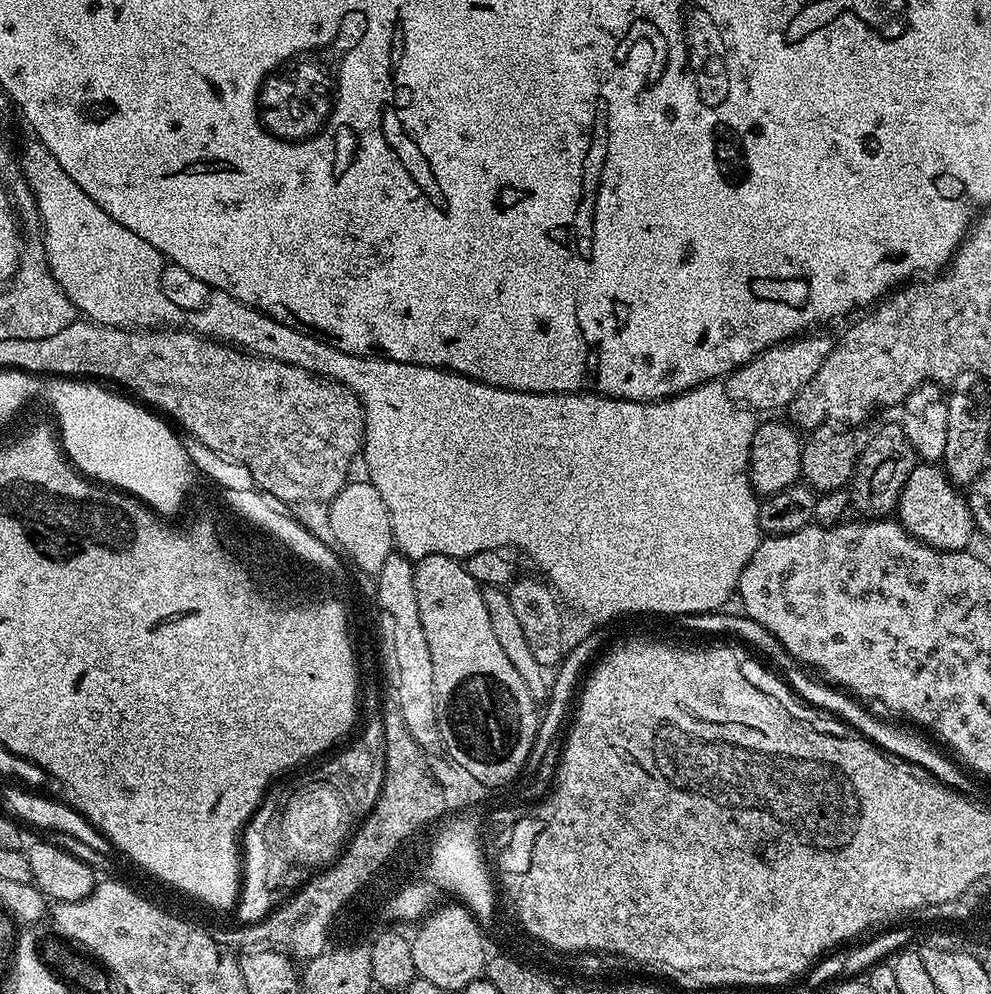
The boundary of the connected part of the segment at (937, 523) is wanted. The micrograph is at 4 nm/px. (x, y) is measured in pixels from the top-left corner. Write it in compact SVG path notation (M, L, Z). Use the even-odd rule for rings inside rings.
M932 462L917 463L913 472L909 474L899 498L898 519L900 525L913 538L921 540L923 544L929 544L930 547L937 548L943 552L963 552L969 547L968 543L972 540L974 523L967 495L961 494L956 485L951 483L943 467L937 466Z

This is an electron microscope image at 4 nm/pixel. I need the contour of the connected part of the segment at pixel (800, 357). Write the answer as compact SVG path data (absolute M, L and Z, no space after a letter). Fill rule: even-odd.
M801 334L785 340L783 344L775 344L773 348L766 349L750 362L728 373L723 385L733 402L756 412L789 407L806 382L818 374L818 366L826 362L834 343L833 337L812 335L816 334Z

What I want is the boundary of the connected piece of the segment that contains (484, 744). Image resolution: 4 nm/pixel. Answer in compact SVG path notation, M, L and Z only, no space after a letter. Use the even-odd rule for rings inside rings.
M430 554L415 561L414 567L418 613L434 668L437 726L443 751L448 751L449 758L480 784L515 781L525 771L535 744L541 721L538 712L536 714L538 701L530 694L526 682L522 682L522 674L518 674L510 658L506 658L494 630L490 630L490 614L486 614L486 602L482 602L482 584L470 576L465 565L454 557Z

